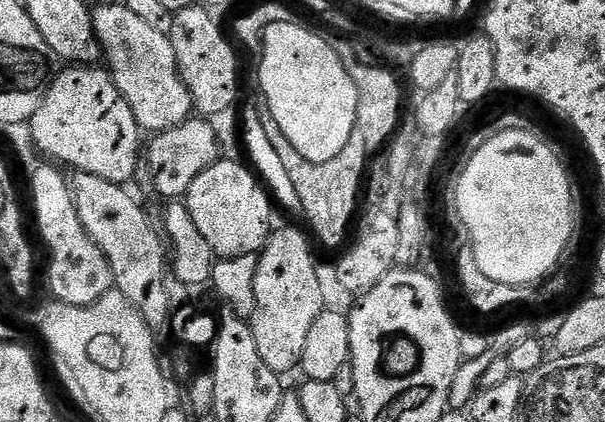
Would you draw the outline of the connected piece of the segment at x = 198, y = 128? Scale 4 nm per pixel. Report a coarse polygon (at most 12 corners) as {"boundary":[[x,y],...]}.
{"boundary":[[191,117],[153,136],[150,183],[178,201],[219,162],[213,122]]}

